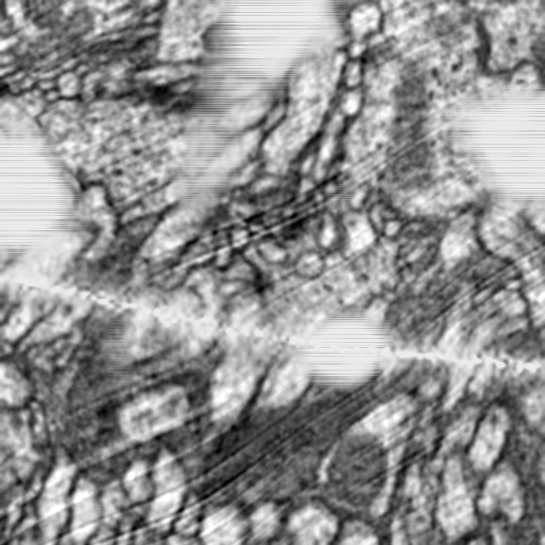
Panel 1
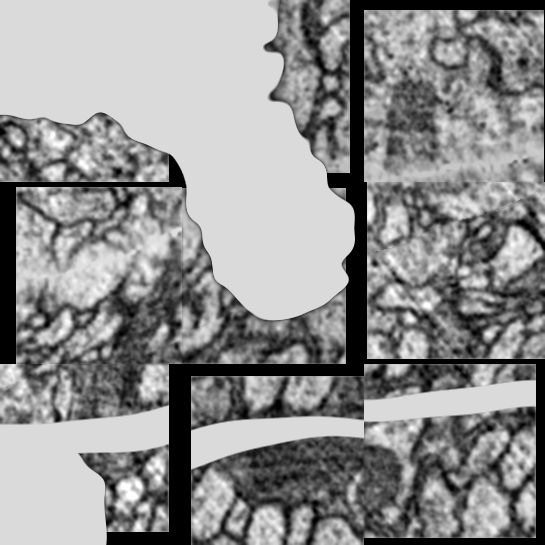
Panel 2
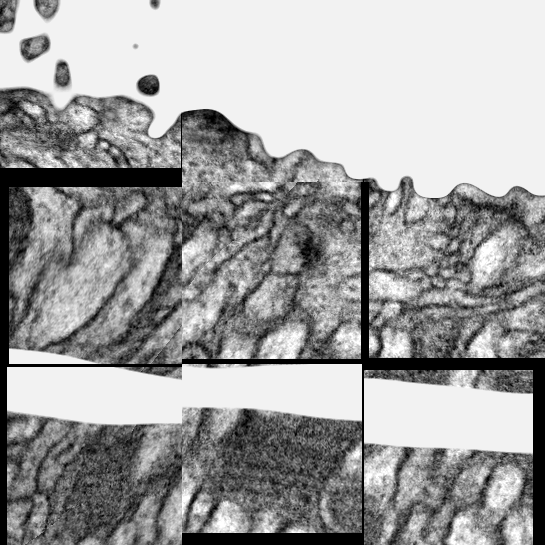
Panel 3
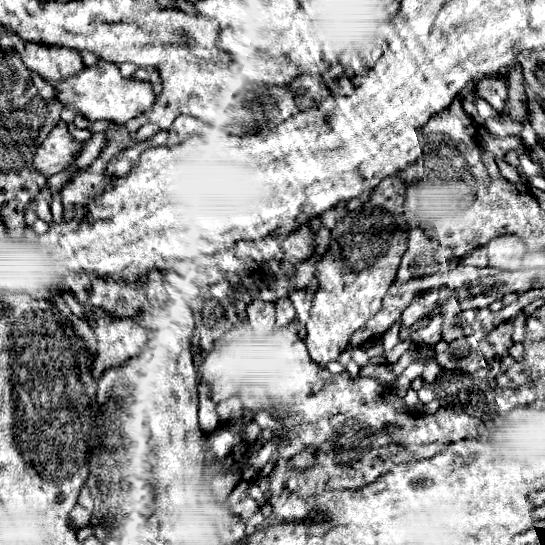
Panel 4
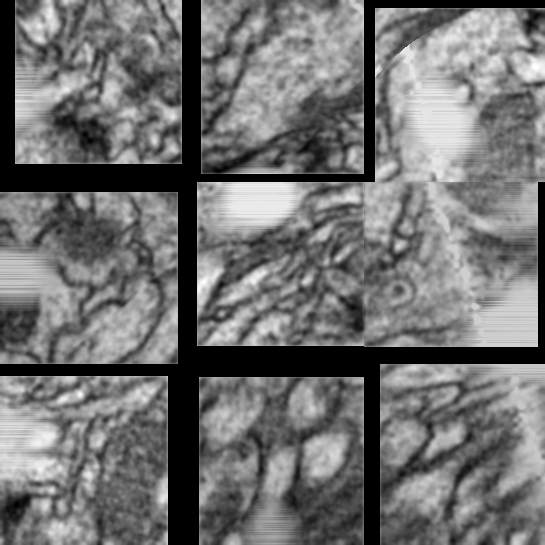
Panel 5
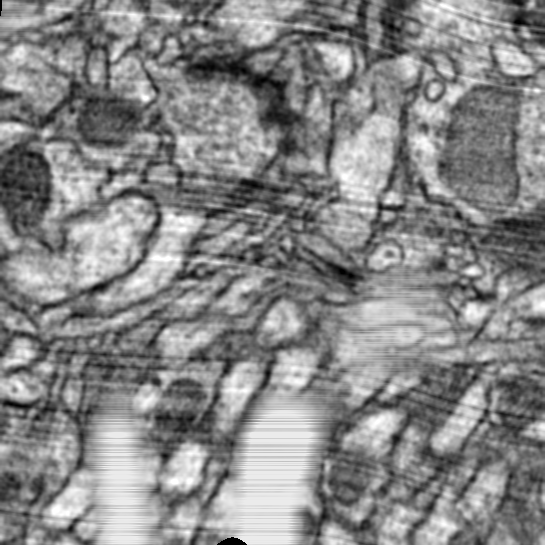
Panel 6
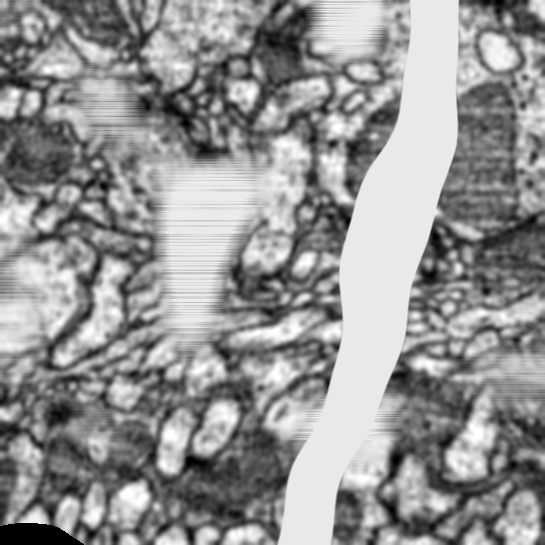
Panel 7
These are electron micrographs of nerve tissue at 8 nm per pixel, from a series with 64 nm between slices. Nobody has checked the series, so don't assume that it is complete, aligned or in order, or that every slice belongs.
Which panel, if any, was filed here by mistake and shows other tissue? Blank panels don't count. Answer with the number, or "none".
4

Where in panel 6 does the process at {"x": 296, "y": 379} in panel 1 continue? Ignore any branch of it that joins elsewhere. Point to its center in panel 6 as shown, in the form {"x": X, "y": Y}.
{"x": 291, "y": 374}

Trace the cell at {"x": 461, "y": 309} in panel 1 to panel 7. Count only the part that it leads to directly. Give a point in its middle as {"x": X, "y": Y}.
{"x": 468, "y": 460}

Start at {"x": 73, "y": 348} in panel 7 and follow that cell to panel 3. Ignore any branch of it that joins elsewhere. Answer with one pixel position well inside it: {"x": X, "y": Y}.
{"x": 151, "y": 234}

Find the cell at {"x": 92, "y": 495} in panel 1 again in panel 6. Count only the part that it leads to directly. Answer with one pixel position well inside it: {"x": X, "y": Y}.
{"x": 79, "y": 496}

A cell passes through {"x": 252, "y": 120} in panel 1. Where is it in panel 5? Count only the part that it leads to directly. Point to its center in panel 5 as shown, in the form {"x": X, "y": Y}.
{"x": 358, "y": 154}

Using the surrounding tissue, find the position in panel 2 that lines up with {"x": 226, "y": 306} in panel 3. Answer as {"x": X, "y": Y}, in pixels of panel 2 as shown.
{"x": 221, "y": 331}

